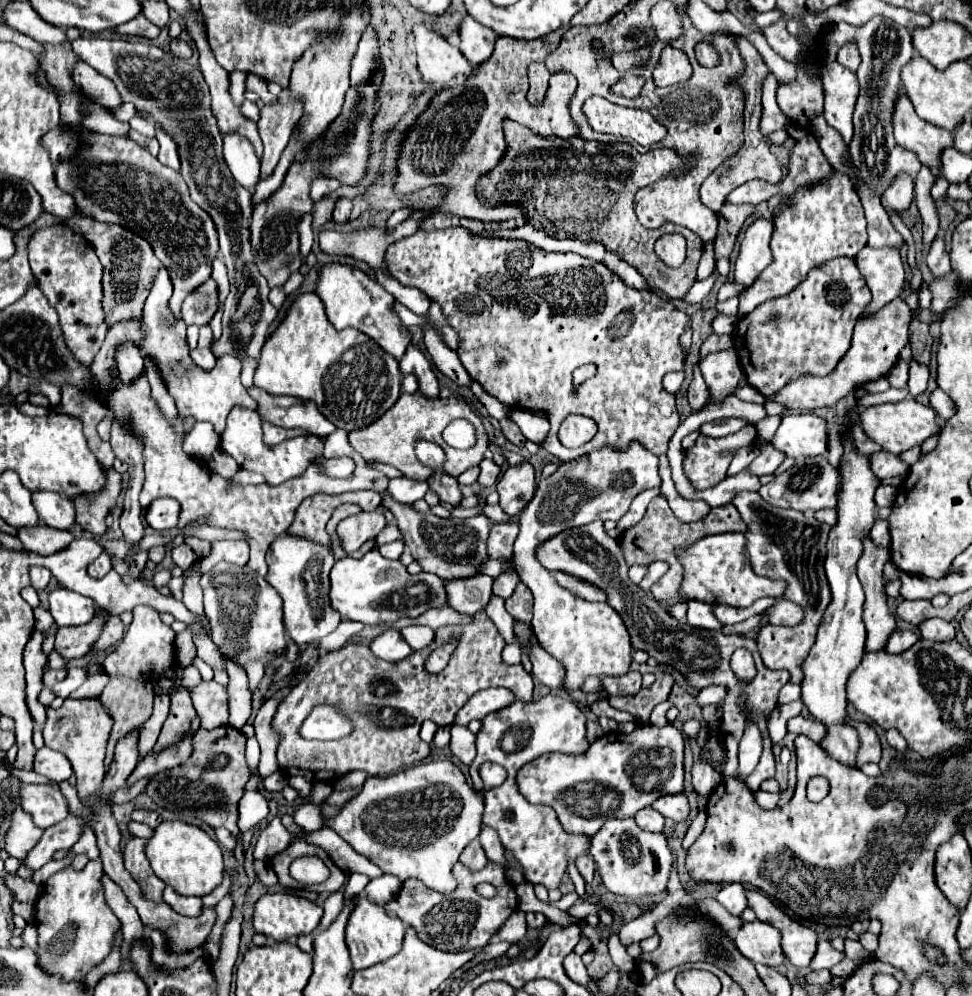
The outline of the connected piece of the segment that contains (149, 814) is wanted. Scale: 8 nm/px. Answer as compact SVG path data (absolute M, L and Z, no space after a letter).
M146 809L134 810L131 819L136 822L146 823L153 829L162 822L161 816L156 811Z

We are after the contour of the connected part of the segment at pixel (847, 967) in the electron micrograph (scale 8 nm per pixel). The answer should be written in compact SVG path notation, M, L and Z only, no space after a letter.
M845 958L845 960L841 960L837 966L833 966L831 968L831 972L833 972L833 976L841 976L841 978L847 978L853 970L855 970L857 966L849 960L849 958Z

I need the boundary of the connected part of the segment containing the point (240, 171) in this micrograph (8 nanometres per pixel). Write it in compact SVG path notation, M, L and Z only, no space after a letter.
M237 132L225 134L223 142L223 156L233 178L247 190L253 190L259 178L259 158L253 144Z

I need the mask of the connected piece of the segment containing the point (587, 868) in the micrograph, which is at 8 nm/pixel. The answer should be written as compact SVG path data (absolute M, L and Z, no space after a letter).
M581 854L581 856L577 858L577 868L579 868L581 876L585 878L585 882L591 884L591 880L593 880L593 872L595 872L595 862L593 862L593 858L587 856L587 854Z

